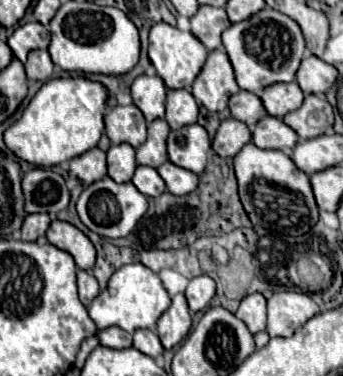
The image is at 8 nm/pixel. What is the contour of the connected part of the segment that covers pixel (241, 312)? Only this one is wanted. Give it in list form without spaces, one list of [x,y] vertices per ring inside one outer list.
[[[261,293],[247,295],[235,313],[251,333],[265,331],[265,297]]]

